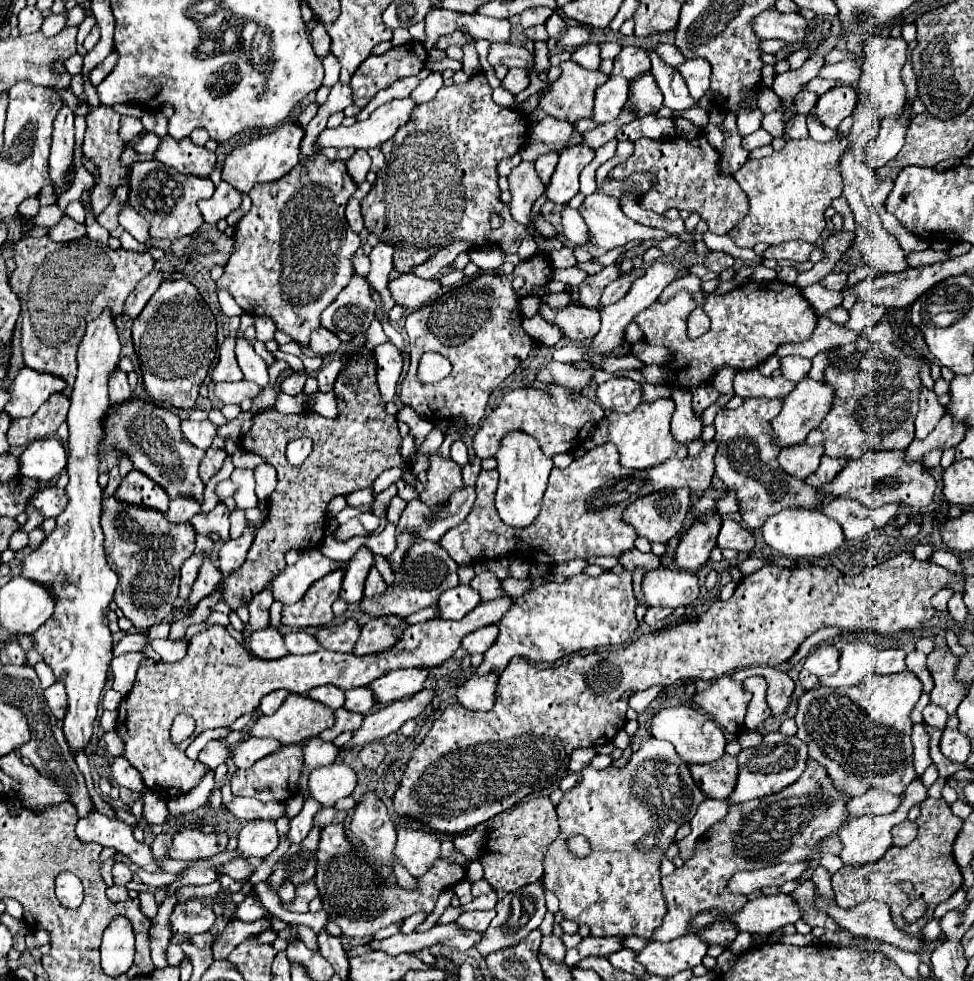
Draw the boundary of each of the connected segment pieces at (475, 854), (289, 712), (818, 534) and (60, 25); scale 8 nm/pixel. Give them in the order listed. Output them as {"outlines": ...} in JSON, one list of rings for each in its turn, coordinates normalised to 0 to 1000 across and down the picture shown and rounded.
{"outlines":[[[[482,846],[475,852],[467,852],[465,860],[484,879],[484,877],[490,877],[496,871],[496,866],[498,866],[498,850],[490,848],[490,846]]],[[[297,707],[295,714],[289,718],[289,722],[282,728],[264,730],[264,734],[260,736],[260,740],[256,744],[256,750],[270,750],[270,752],[276,750],[295,760],[295,758],[305,758],[309,754],[325,750],[340,740],[342,740],[342,724],[338,720],[317,714],[313,709],[307,709],[307,707]]],[[[802,520],[800,524],[792,526],[785,530],[783,538],[783,548],[785,552],[800,565],[808,567],[808,569],[829,569],[829,567],[847,567],[847,565],[853,565],[857,563],[863,552],[868,550],[866,546],[866,540],[859,532],[855,532],[855,528],[843,524],[841,520]]],[[[69,12],[52,14],[50,18],[46,18],[46,22],[42,27],[42,33],[46,37],[56,37],[56,35],[61,35],[67,29],[67,24],[69,24]]]]}

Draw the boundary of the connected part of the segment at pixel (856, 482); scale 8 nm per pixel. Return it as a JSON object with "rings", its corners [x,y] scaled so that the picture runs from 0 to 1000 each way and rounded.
{"rings":[[[894,459],[888,461],[880,469],[872,469],[870,475],[857,485],[855,491],[847,493],[845,499],[855,508],[868,506],[882,510],[888,514],[892,520],[898,520],[907,514],[921,512],[921,514],[931,514],[941,520],[952,520],[952,516],[958,510],[962,493],[956,481],[948,475],[948,471],[931,471],[929,469],[929,459]]]}

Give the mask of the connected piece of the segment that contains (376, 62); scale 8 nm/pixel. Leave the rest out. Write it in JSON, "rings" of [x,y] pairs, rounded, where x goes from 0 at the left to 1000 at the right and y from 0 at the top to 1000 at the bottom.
{"rings":[[[426,41],[406,47],[391,57],[381,55],[360,80],[364,108],[373,110],[391,90],[399,90],[410,80],[430,75],[436,67],[436,59],[438,51]]]}

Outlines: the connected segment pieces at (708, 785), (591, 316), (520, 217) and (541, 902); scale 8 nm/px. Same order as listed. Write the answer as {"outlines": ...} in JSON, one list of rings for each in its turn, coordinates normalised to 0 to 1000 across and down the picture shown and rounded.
{"outlines":[[[[744,769],[736,777],[711,779],[709,789],[726,813],[744,815],[753,809],[753,801],[757,797],[757,773]]],[[[553,310],[553,316],[557,318],[560,326],[572,328],[572,332],[578,336],[580,345],[588,349],[601,349],[607,347],[615,336],[615,316],[601,314],[601,312],[582,312],[576,318],[566,316],[560,310]]],[[[535,165],[533,169],[529,169],[523,177],[523,194],[525,194],[525,220],[535,226],[535,228],[543,228],[543,218],[545,218],[545,210],[547,206],[555,200],[555,196],[560,194],[560,188],[553,183],[547,165]]],[[[547,899],[547,901],[537,903],[535,907],[529,907],[525,911],[518,911],[518,915],[510,919],[508,928],[510,928],[510,934],[504,938],[502,946],[498,948],[498,956],[494,956],[494,960],[490,960],[490,970],[494,975],[500,975],[500,972],[510,970],[510,968],[516,968],[516,966],[531,964],[531,960],[539,958],[545,948],[553,946],[553,942],[557,940],[560,928],[562,928],[560,926],[560,913],[557,913],[555,901],[553,899]]]]}

